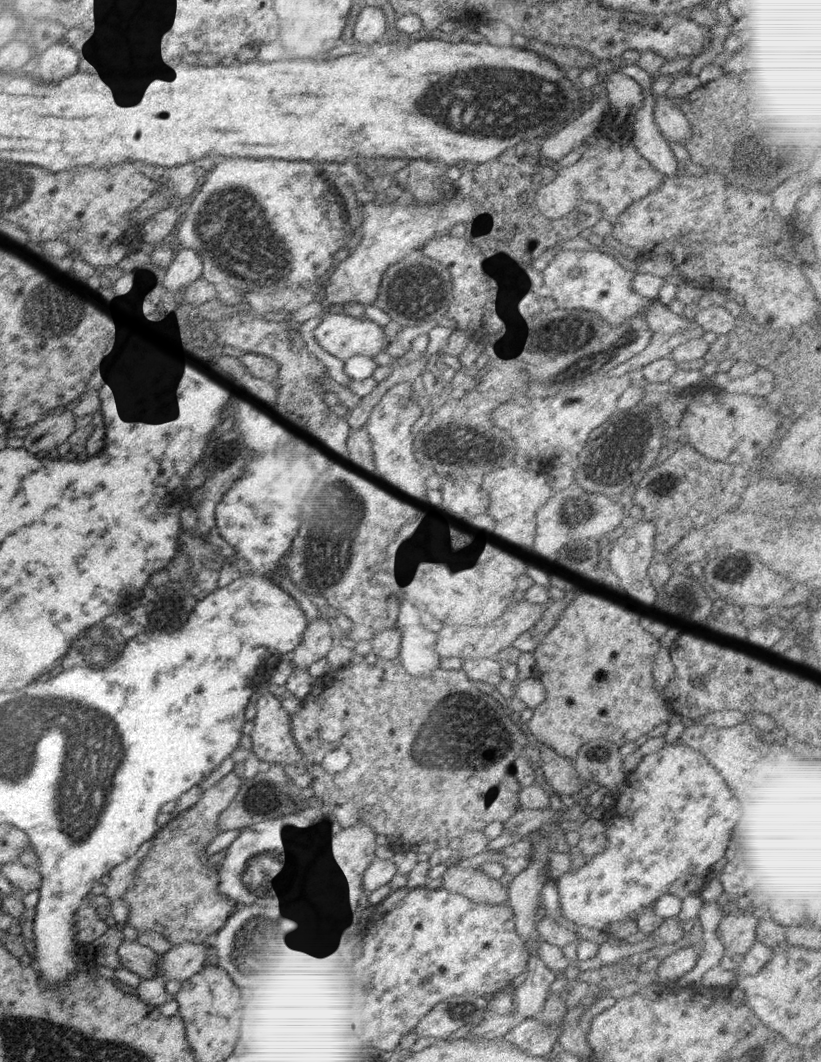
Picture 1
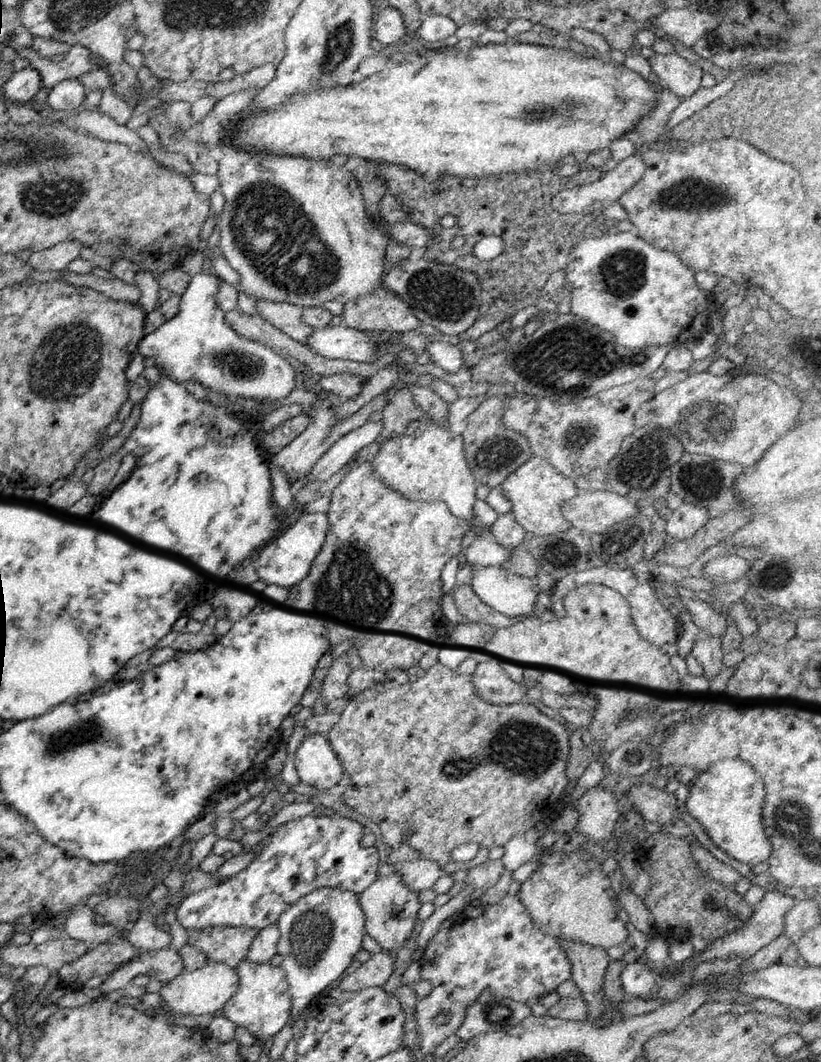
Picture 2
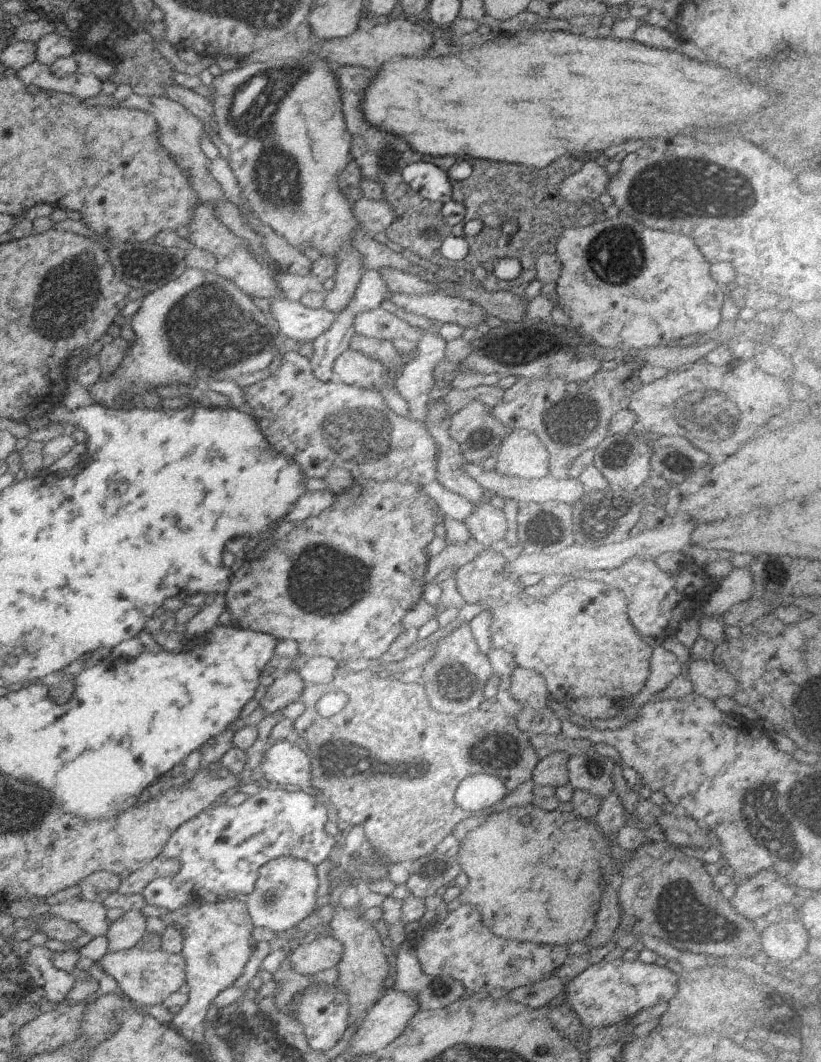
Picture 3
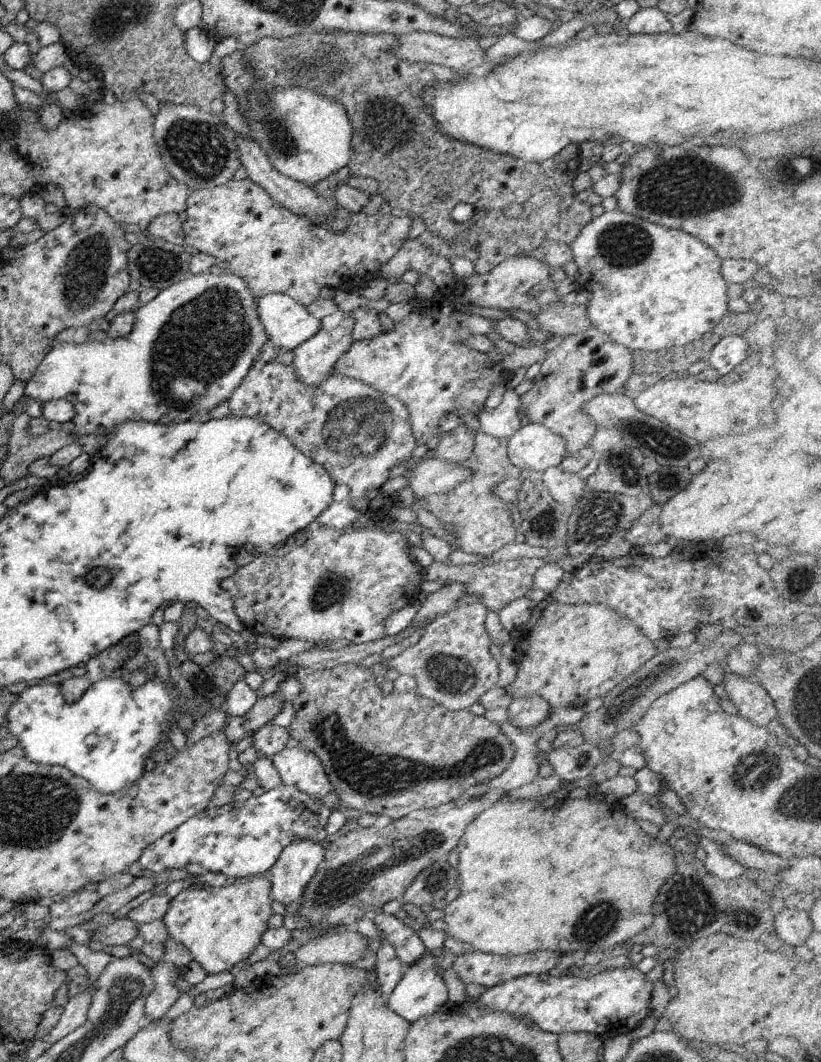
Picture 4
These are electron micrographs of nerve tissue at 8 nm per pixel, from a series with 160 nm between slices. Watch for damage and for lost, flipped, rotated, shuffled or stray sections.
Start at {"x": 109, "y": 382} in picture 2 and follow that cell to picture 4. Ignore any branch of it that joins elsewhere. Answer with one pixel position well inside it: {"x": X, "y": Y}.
{"x": 65, "y": 279}

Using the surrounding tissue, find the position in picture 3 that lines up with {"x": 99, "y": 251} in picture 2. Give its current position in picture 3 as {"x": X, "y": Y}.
{"x": 88, "y": 214}

